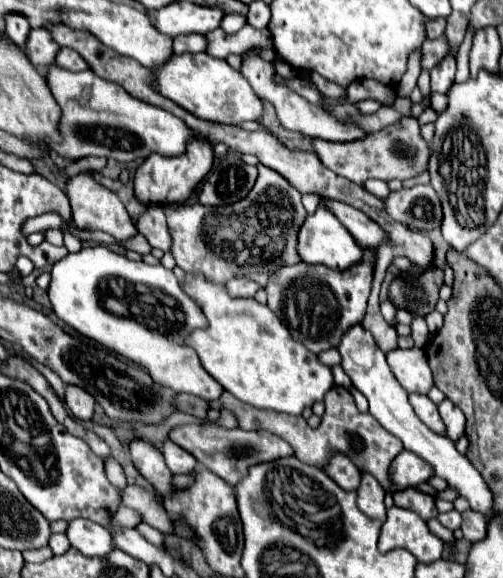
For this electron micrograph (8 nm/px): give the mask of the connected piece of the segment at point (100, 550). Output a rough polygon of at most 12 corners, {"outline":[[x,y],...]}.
{"outline":[[72,520],[66,534],[84,556],[114,550],[112,534],[96,522]]}

